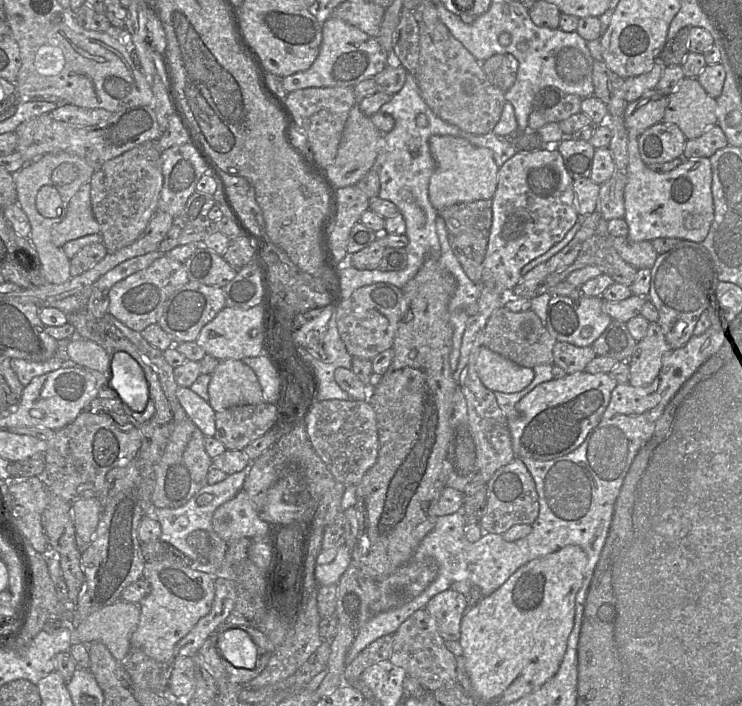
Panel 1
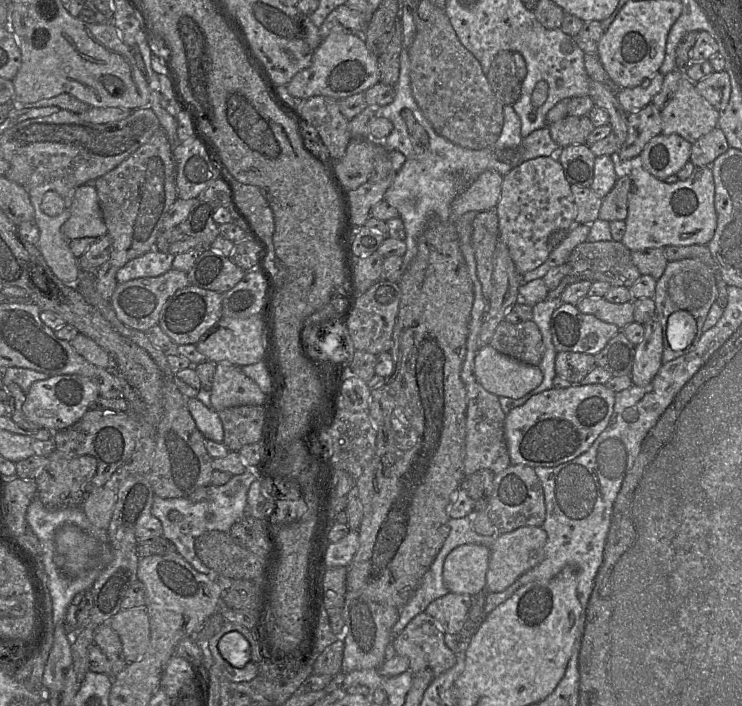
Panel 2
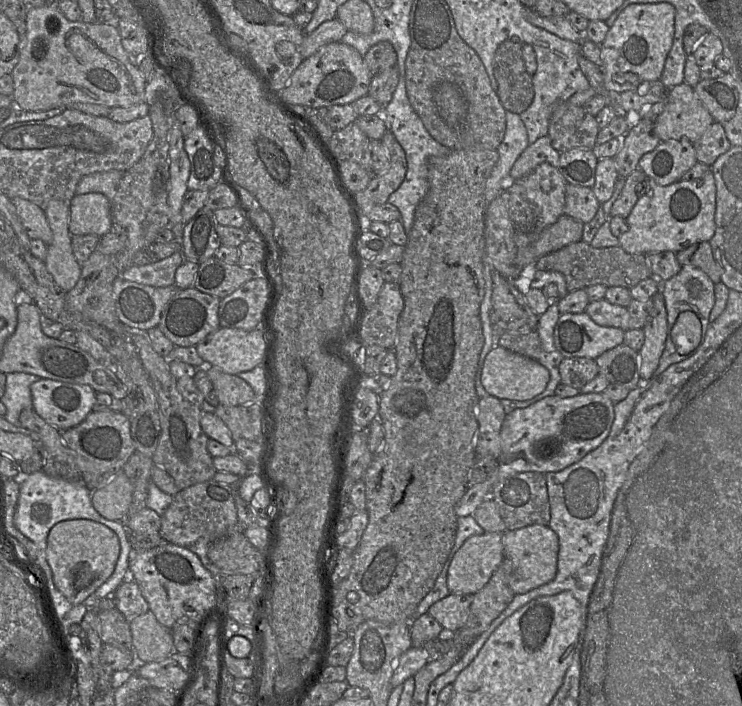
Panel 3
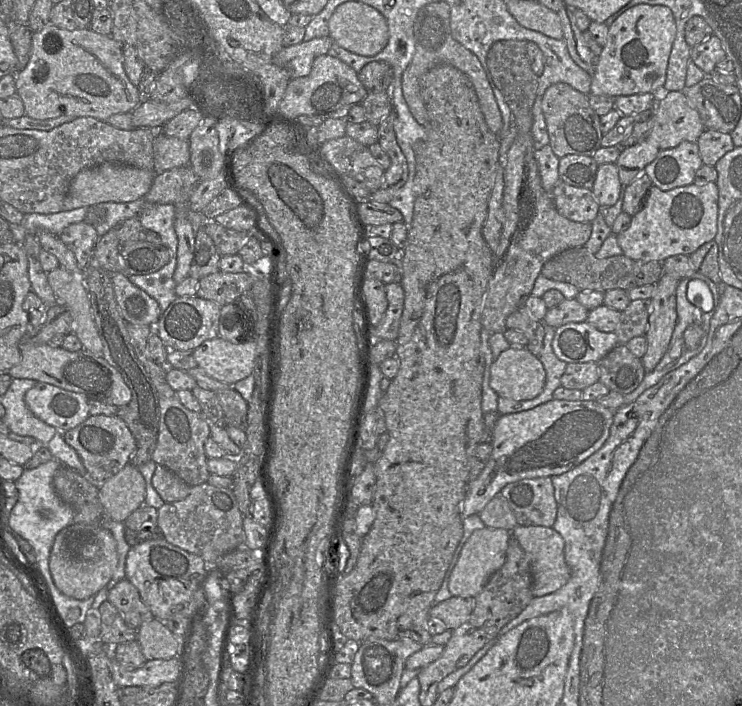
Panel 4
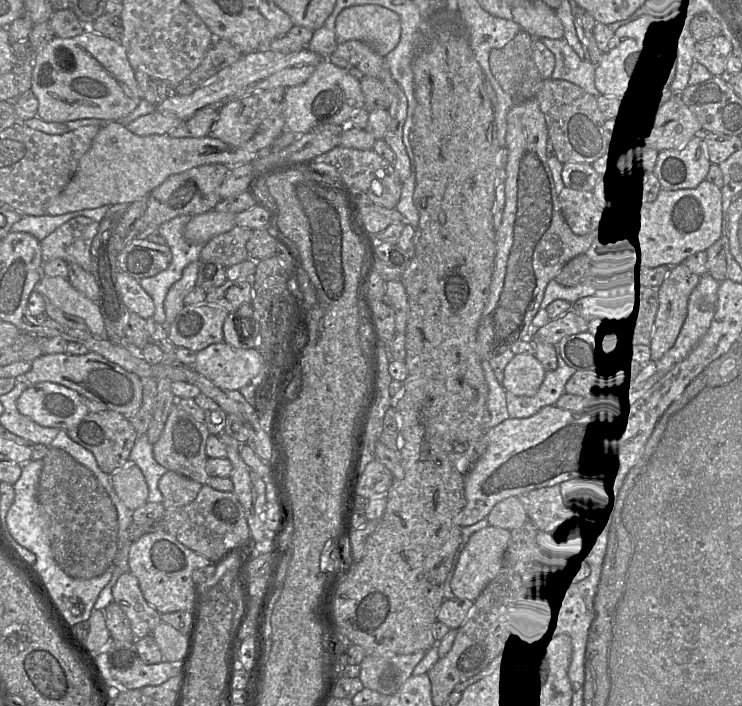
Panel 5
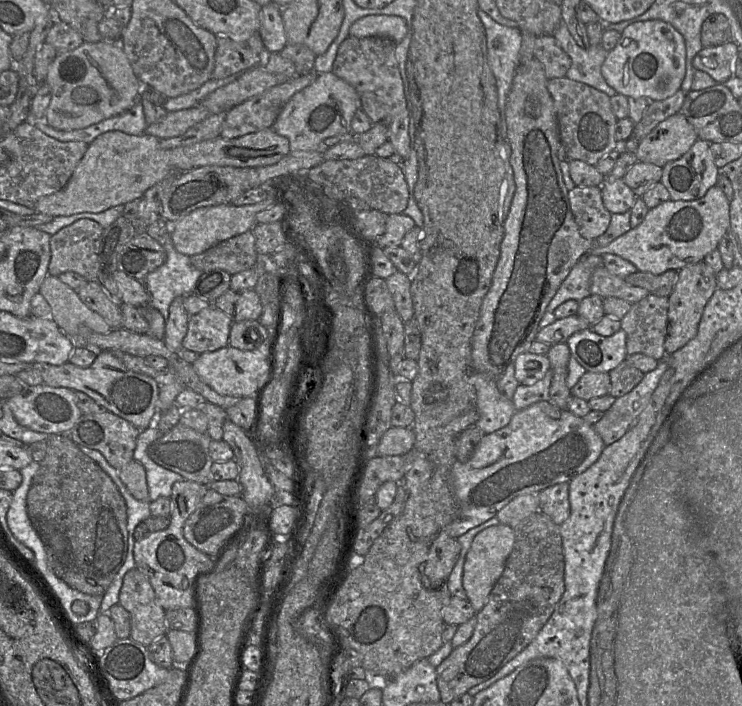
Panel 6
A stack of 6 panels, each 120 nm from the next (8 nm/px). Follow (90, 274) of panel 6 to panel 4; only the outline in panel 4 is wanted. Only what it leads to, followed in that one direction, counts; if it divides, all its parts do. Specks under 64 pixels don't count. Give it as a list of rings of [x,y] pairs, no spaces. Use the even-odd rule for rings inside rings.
[[[81,221],[69,225],[57,236],[73,251],[79,268],[84,271],[89,265],[94,247],[99,239],[95,226]]]

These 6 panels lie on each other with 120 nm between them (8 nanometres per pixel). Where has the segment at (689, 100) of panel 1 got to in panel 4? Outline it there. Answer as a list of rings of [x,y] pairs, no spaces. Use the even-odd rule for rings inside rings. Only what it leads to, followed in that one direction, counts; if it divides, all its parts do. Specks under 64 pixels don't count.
[[[684,91],[657,95],[653,126],[647,139],[659,149],[673,148],[684,141],[697,142],[704,130],[698,111]]]

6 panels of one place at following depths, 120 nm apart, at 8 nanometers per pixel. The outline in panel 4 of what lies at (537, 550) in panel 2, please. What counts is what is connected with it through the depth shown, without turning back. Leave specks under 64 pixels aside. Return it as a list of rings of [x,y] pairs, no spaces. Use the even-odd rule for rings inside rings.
[[[517,526],[511,531],[529,556],[534,597],[557,591],[571,575],[565,561],[564,539],[552,527]]]

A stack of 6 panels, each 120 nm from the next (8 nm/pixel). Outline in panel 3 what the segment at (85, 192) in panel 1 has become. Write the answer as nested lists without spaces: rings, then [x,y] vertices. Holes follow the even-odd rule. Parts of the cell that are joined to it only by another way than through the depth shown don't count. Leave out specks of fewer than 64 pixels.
[[[102,193],[76,194],[70,201],[71,236],[94,234],[102,237],[113,226],[110,199]]]

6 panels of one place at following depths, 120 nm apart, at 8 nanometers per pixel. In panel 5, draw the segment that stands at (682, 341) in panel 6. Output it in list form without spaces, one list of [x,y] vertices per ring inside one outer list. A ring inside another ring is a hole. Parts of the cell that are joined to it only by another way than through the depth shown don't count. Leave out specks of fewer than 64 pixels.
[[[679,264],[670,268],[666,279],[657,289],[659,306],[651,342],[652,361],[662,358],[674,345],[687,317],[689,296],[699,280],[700,276]]]

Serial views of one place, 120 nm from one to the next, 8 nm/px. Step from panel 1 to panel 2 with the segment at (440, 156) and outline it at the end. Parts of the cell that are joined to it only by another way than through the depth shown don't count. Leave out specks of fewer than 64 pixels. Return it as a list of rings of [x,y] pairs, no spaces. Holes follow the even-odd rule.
[[[493,169],[482,172],[452,201],[451,214],[460,217],[469,211],[495,209],[501,194],[503,176]]]

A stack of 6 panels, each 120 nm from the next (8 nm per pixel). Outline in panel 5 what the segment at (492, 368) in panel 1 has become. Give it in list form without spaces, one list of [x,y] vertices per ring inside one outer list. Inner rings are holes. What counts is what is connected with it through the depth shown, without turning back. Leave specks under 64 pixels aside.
[[[518,353],[504,370],[502,386],[517,396],[533,396],[540,387],[546,370],[535,354]]]

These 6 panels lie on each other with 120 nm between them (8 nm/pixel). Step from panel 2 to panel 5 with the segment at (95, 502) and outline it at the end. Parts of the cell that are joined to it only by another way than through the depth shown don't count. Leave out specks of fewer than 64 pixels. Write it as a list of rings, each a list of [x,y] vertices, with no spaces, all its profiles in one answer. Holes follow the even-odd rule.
[[[128,460],[124,466],[115,469],[111,481],[115,493],[128,509],[134,511],[148,502],[148,485],[134,462]]]

